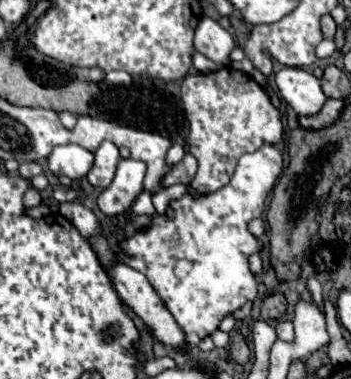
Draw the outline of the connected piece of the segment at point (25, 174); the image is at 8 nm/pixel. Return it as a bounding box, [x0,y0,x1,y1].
[18,162,42,180]

